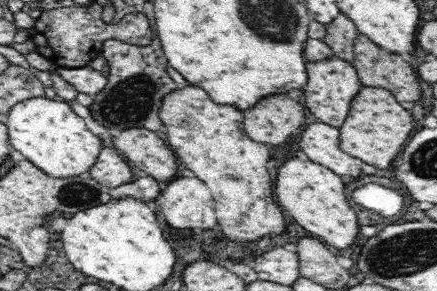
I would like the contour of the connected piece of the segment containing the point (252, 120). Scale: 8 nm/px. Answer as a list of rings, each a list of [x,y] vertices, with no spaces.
[[[271,94],[244,112],[244,132],[251,140],[269,146],[287,142],[289,134],[304,125],[305,108],[287,94]]]

